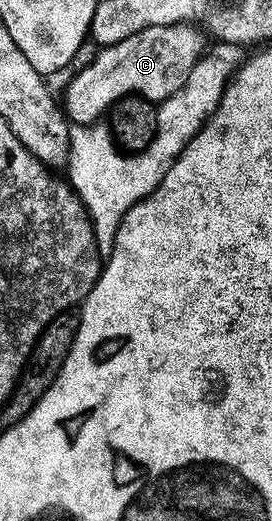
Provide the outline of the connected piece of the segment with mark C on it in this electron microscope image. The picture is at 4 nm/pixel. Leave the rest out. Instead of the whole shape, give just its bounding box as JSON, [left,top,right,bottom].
[63,23,201,125]

